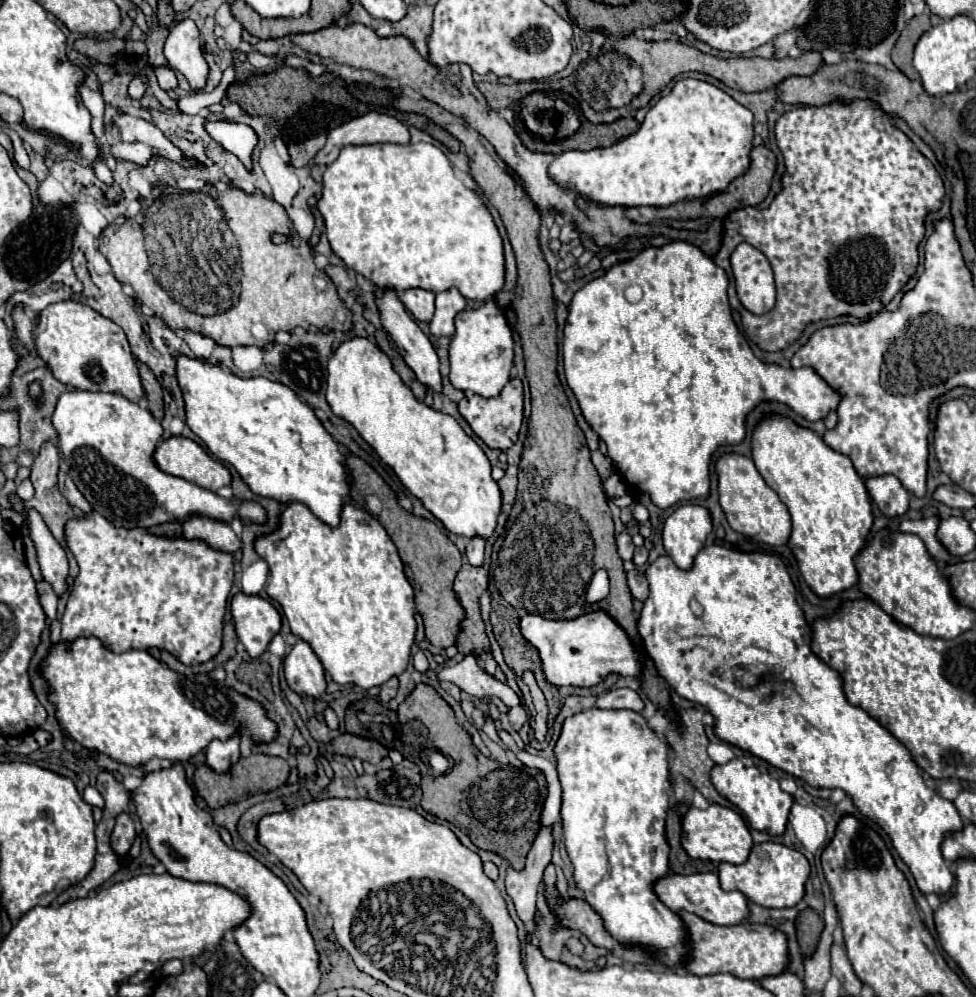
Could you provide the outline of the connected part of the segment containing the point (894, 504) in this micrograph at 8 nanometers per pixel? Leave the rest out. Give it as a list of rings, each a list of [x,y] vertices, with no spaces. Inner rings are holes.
[[[881,475],[865,481],[871,499],[885,517],[901,517],[909,511],[909,493],[893,475]]]

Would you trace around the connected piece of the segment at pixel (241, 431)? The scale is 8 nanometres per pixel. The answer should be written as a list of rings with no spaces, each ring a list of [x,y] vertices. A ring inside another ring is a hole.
[[[183,359],[177,363],[179,385],[185,399],[187,425],[195,435],[203,439],[207,449],[221,461],[231,463],[253,493],[261,497],[271,497],[279,503],[303,503],[321,521],[331,527],[339,525],[343,505],[349,501],[349,469],[347,457],[339,443],[327,433],[315,411],[305,403],[293,389],[283,383],[269,381],[265,377],[241,379],[233,373],[225,373],[215,363],[203,363],[201,359]]]

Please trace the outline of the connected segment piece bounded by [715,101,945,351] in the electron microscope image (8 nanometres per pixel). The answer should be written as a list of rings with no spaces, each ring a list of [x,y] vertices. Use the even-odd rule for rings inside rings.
[[[853,101],[849,105],[845,103],[831,103],[831,105],[823,105],[823,107],[799,107],[793,111],[787,111],[785,115],[779,117],[777,125],[775,125],[775,137],[777,137],[777,145],[785,157],[785,175],[783,175],[783,191],[773,199],[773,203],[769,205],[769,209],[759,211],[755,207],[745,207],[739,211],[733,211],[727,219],[725,219],[725,233],[723,233],[723,243],[719,253],[715,255],[715,263],[719,267],[723,267],[729,277],[728,298],[733,309],[737,309],[741,313],[741,321],[743,327],[749,335],[749,339],[761,347],[763,351],[781,351],[787,349],[791,343],[795,343],[805,327],[809,323],[817,323],[823,319],[835,319],[841,315],[849,315],[849,317],[857,317],[857,319],[867,319],[879,311],[885,309],[885,305],[909,283],[909,279],[915,275],[917,265],[919,265],[919,243],[925,237],[925,217],[931,211],[939,211],[945,199],[945,185],[941,175],[937,173],[937,169],[933,167],[933,163],[913,145],[913,141],[899,131],[893,125],[893,119],[889,115],[885,115],[875,103],[871,101]],[[747,241],[749,245],[757,247],[761,253],[765,253],[771,267],[775,269],[775,285],[777,285],[777,303],[775,307],[767,313],[767,315],[753,315],[749,313],[741,301],[737,299],[734,276],[731,265],[729,265],[729,255],[733,253],[733,249],[737,247],[737,243]]]

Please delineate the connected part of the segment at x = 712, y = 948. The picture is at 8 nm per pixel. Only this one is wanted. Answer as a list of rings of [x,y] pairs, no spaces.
[[[679,911],[679,915],[687,925],[689,945],[691,945],[691,961],[687,961],[685,971],[693,975],[731,973],[739,979],[761,981],[765,977],[781,975],[791,963],[787,949],[787,935],[775,927],[747,923],[747,921],[735,927],[721,927],[687,911]]]

